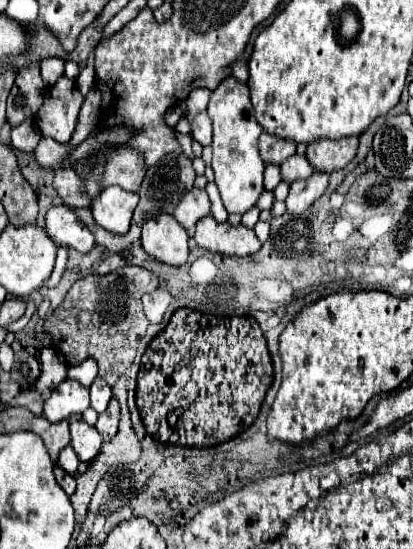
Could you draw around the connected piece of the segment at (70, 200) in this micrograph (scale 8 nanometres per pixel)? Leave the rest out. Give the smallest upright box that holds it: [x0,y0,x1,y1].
[54,168,90,208]

